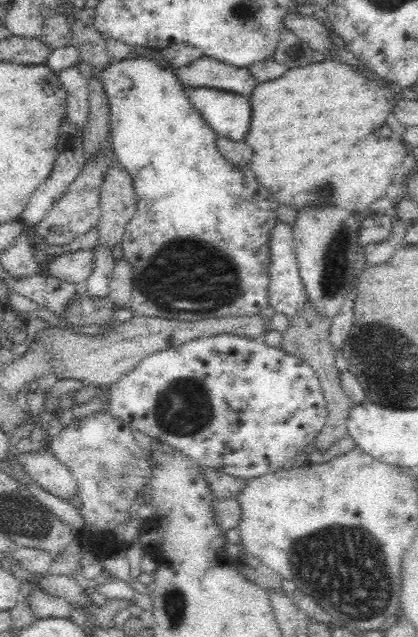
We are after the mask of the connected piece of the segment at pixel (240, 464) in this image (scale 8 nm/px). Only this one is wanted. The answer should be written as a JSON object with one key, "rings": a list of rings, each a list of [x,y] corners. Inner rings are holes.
{"rings":[[[221,334],[194,339],[177,347],[168,347],[144,358],[133,370],[130,370],[120,380],[108,386],[106,394],[108,401],[103,404],[102,411],[110,414],[113,418],[120,418],[128,427],[144,433],[152,439],[168,444],[190,459],[196,461],[201,467],[210,467],[241,479],[253,479],[271,472],[276,472],[288,467],[294,456],[311,449],[313,440],[323,430],[328,411],[323,391],[315,371],[304,361],[296,356],[291,356],[281,348],[268,346],[259,338],[248,338],[240,335]]]}

